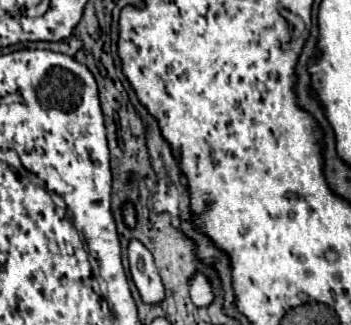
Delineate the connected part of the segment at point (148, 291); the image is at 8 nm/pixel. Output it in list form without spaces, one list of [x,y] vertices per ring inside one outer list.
[[[133,238],[129,242],[129,264],[131,264],[131,276],[133,282],[147,304],[155,304],[163,300],[163,282],[159,275],[159,270],[153,262],[151,252],[137,240]]]

